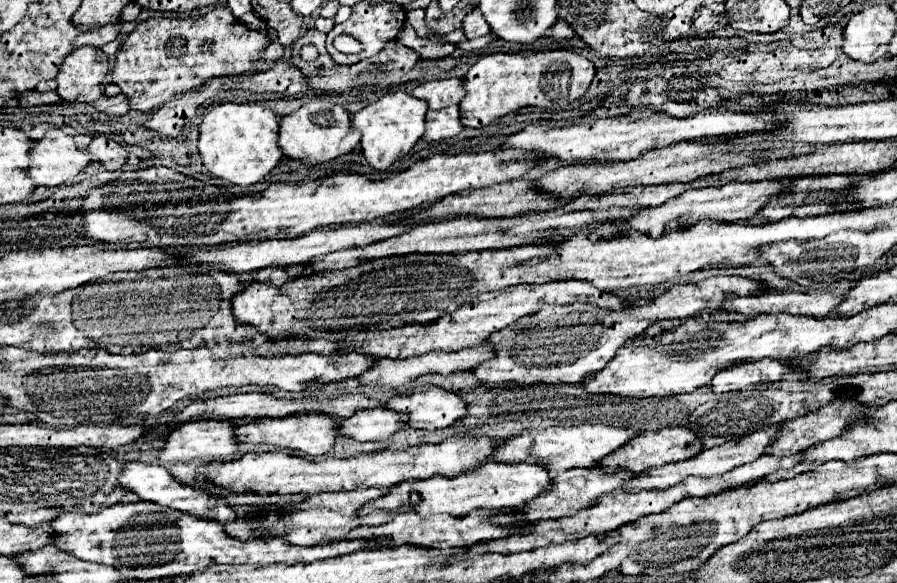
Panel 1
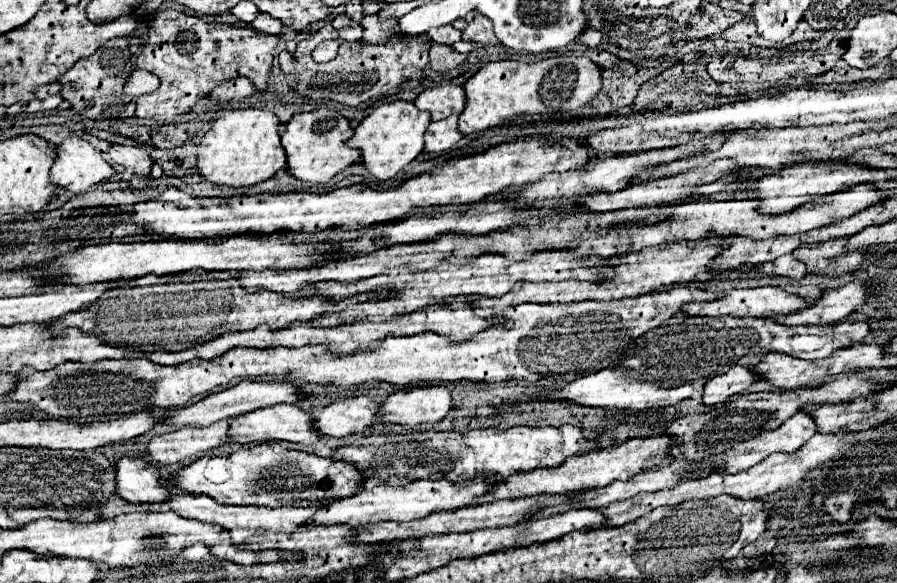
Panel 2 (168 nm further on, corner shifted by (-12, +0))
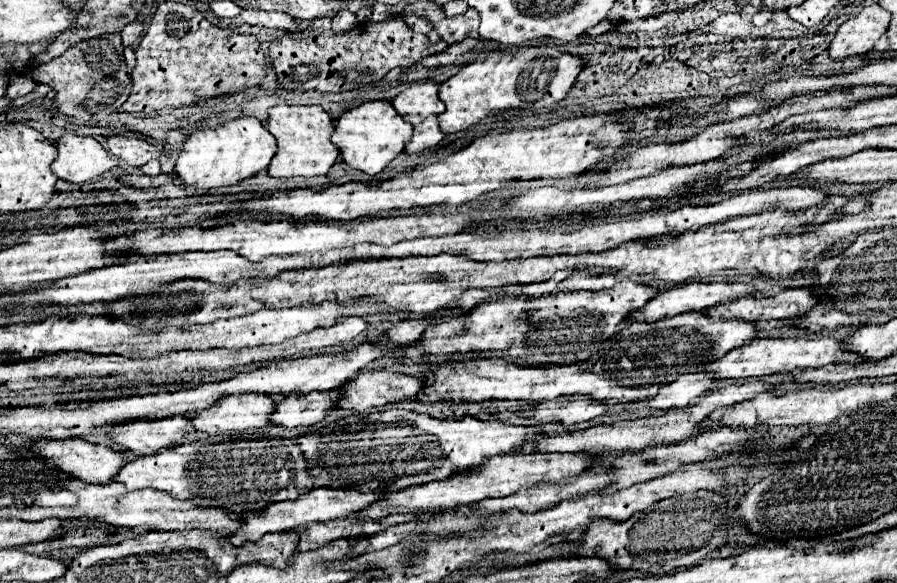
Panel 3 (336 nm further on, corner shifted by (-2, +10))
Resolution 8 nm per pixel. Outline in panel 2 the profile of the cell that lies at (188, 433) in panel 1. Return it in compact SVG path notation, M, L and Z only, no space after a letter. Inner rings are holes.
M229 420L213 422L205 428L187 426L169 434L151 438L147 452L159 464L175 464L187 458L201 458L213 452L213 448L223 446L229 436Z

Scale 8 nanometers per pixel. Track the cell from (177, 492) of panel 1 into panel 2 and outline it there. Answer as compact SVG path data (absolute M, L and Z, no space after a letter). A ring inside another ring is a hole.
M143 458L117 462L117 494L127 502L165 502L169 488L159 484L159 468Z

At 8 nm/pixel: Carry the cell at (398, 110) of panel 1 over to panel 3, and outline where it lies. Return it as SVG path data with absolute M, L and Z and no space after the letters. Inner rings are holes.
M365 102L353 110L347 110L337 122L331 142L339 146L339 158L365 174L379 174L395 156L405 148L405 142L411 138L413 126L397 114L391 102Z

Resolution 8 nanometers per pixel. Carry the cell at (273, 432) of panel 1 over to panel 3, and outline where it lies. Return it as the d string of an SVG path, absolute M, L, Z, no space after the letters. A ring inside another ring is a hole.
M265 394L223 396L211 408L191 416L193 428L207 434L225 434L231 430L251 430L269 426L275 404Z

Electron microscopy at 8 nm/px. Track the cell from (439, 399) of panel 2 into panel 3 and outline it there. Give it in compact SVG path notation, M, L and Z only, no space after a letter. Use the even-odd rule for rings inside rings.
M361 372L355 380L349 380L339 388L337 408L383 408L399 400L415 400L423 382L413 376L395 372Z

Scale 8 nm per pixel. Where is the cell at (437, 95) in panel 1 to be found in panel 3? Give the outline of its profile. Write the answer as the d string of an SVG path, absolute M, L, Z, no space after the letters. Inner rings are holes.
M423 82L413 84L403 90L391 104L399 114L405 116L409 124L421 124L427 116L439 116L445 110L445 104L437 96L439 84Z

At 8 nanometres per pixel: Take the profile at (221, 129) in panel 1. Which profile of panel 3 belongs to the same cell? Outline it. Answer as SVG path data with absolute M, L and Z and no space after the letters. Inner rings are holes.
M239 118L217 128L199 128L193 132L175 162L175 174L185 186L195 186L207 194L217 194L223 186L235 186L245 178L265 170L277 150L275 138L257 118Z

